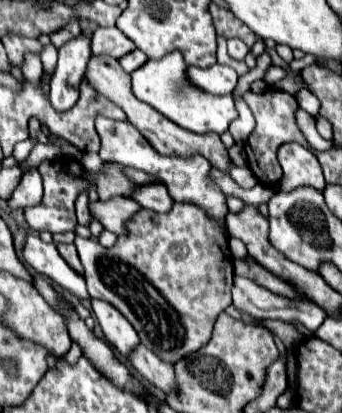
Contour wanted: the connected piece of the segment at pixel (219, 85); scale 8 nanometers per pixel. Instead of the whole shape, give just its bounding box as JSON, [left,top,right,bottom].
[186,63,238,95]

